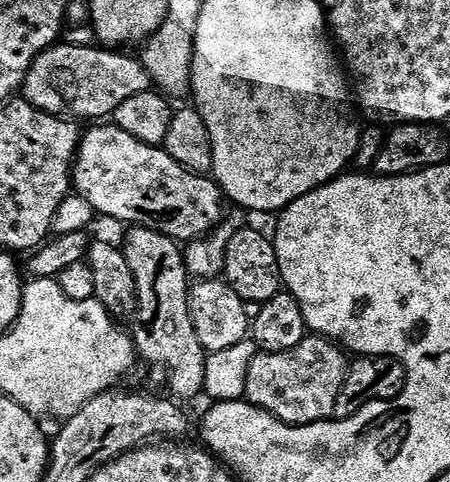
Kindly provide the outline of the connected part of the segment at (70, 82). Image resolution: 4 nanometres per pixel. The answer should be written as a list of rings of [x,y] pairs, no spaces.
[[[57,43],[42,51],[34,59],[34,63],[28,69],[28,74],[22,86],[23,100],[29,101],[34,107],[53,113],[55,117],[65,119],[81,119],[80,117],[96,117],[92,119],[108,119],[112,113],[131,99],[133,95],[142,95],[153,88],[152,77],[143,65],[141,58],[127,57],[127,52],[113,51],[108,47],[70,46],[65,43]]]

